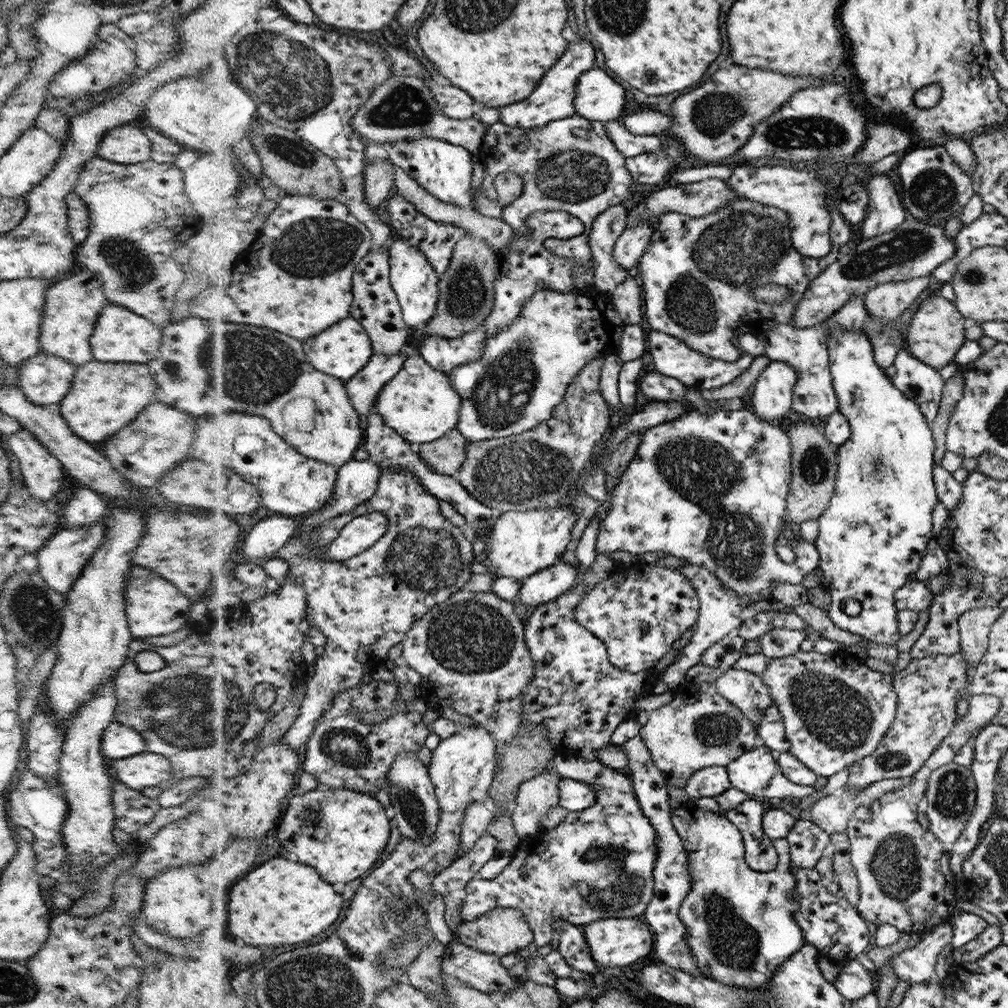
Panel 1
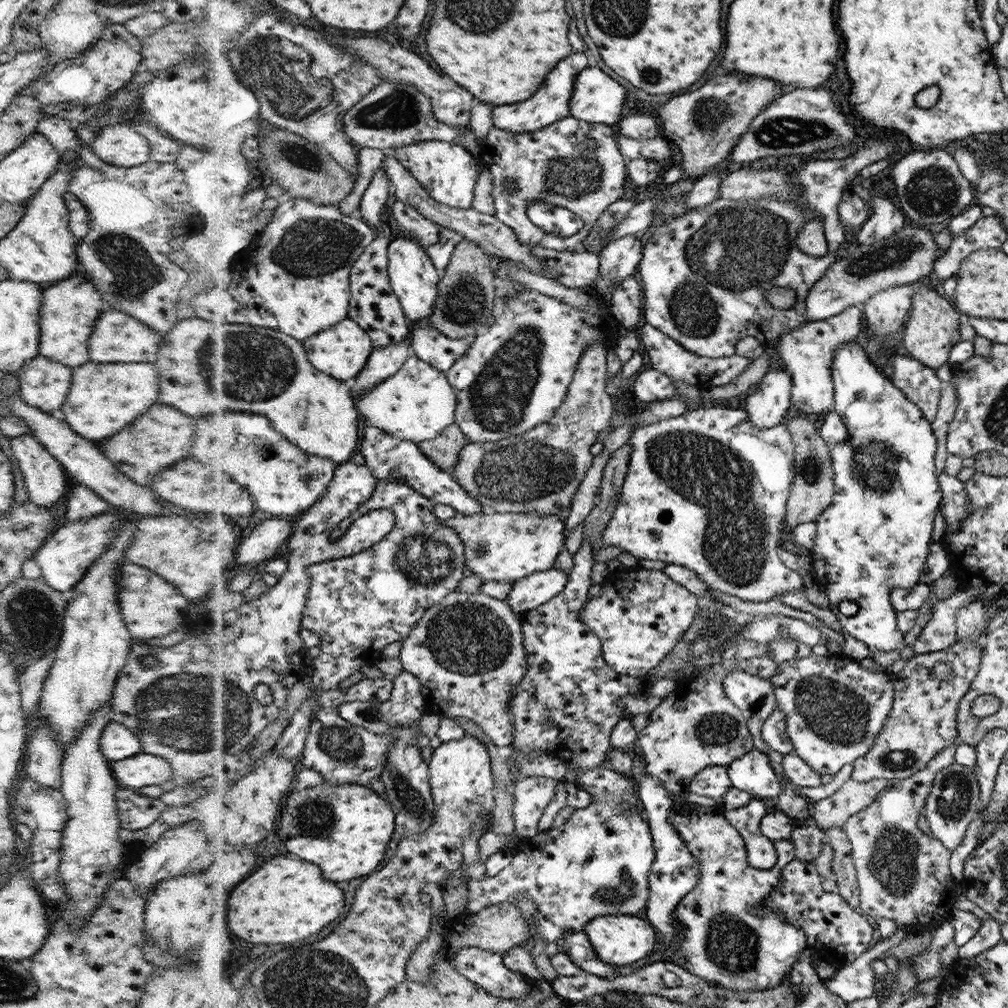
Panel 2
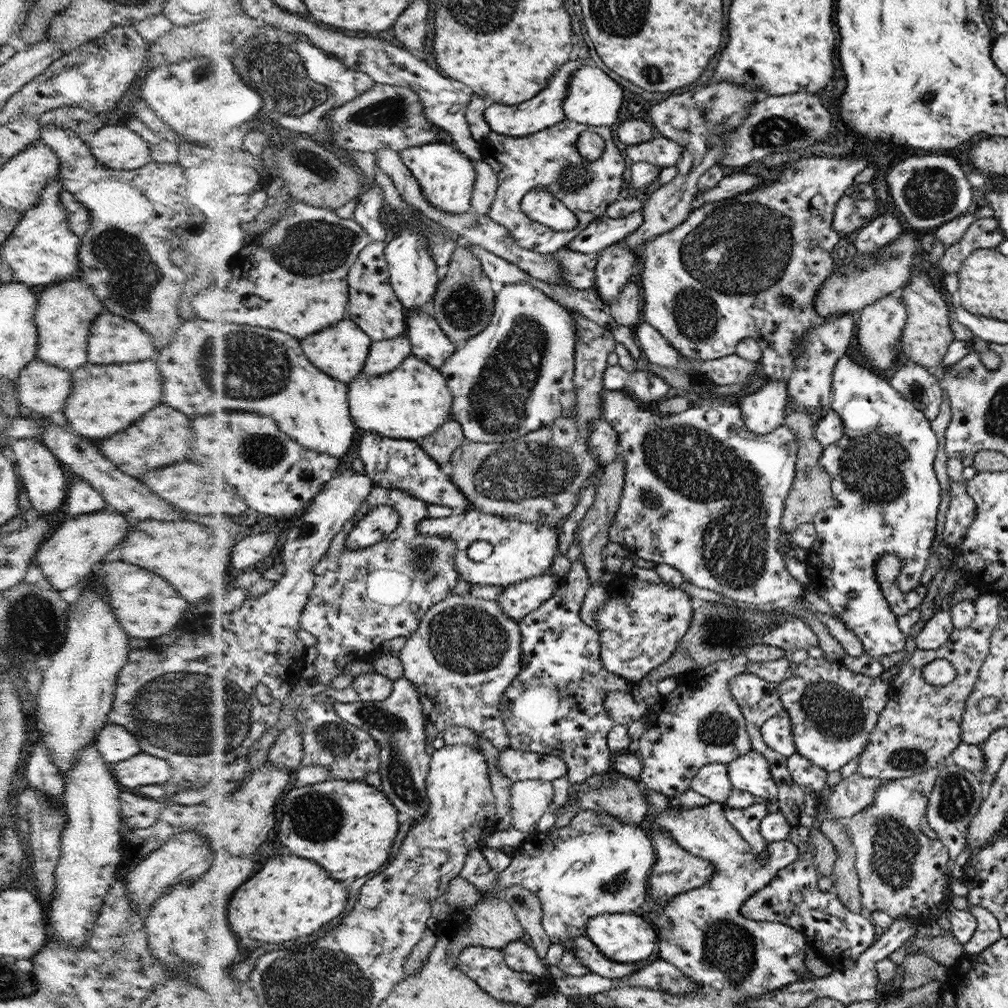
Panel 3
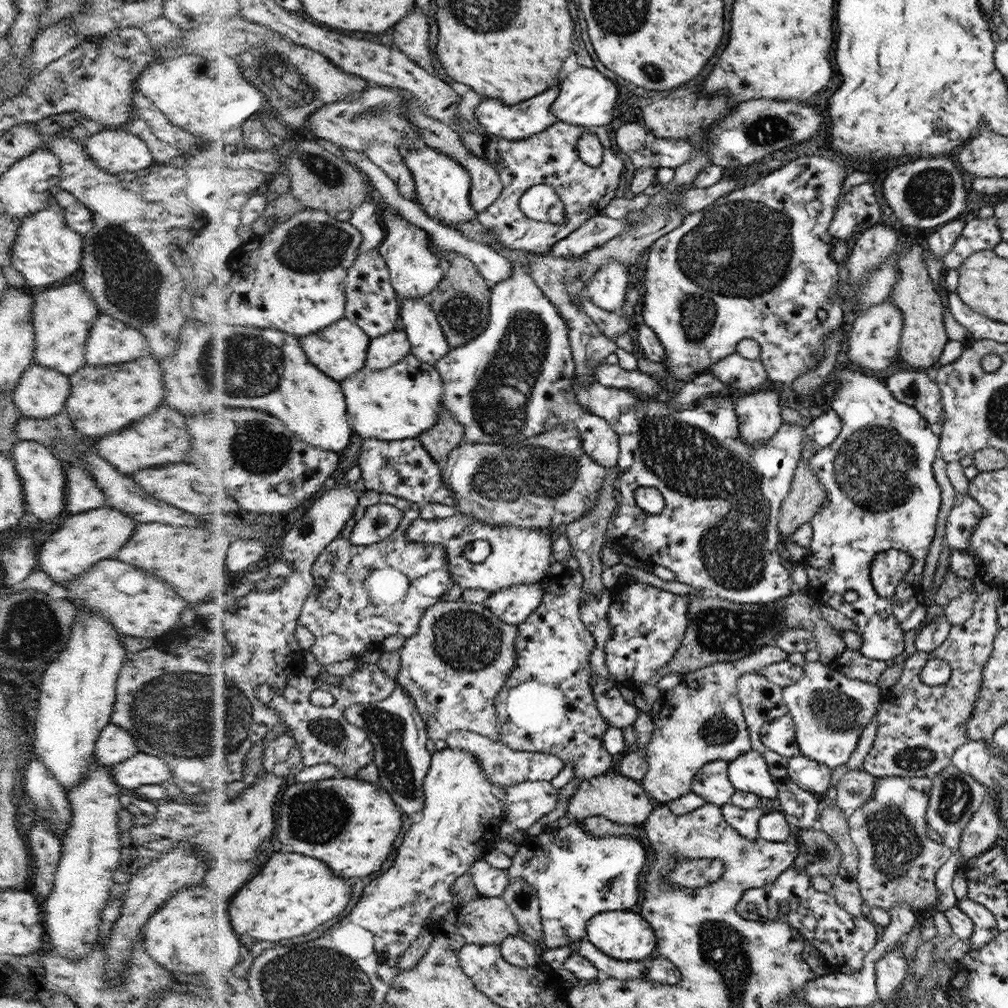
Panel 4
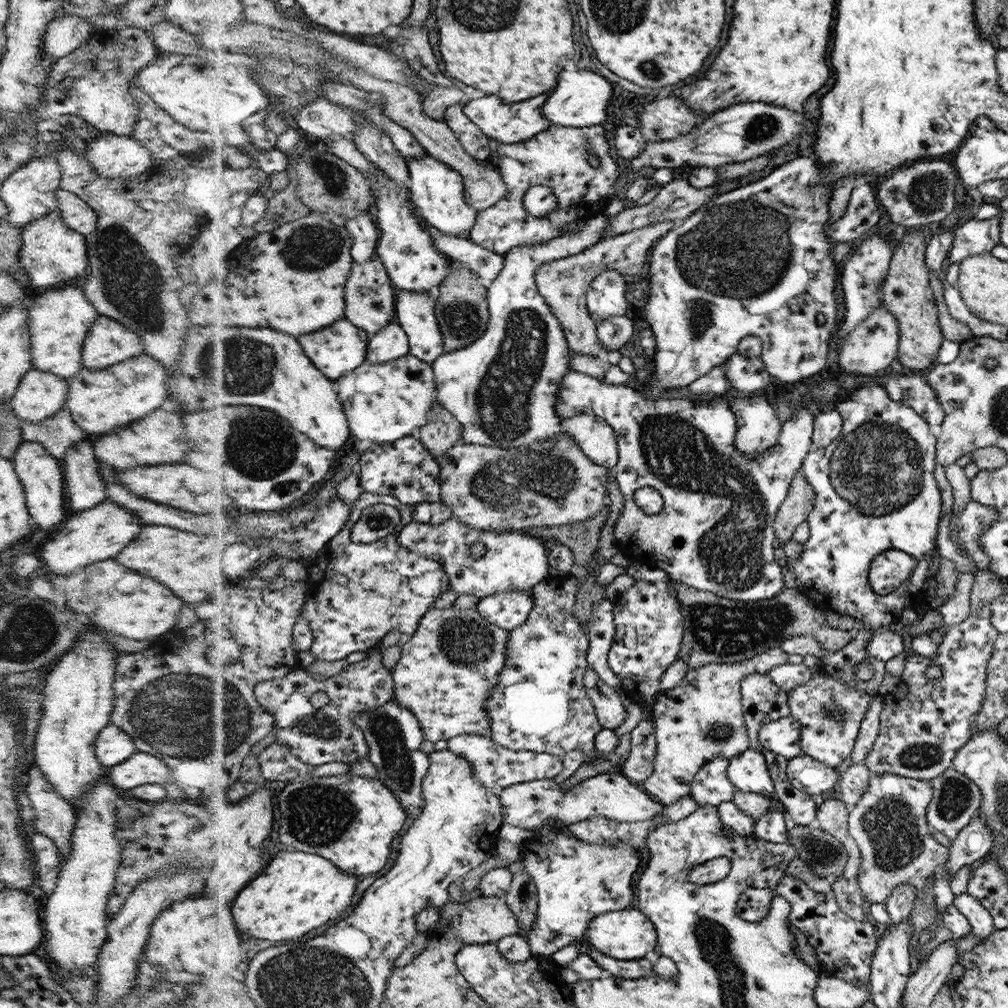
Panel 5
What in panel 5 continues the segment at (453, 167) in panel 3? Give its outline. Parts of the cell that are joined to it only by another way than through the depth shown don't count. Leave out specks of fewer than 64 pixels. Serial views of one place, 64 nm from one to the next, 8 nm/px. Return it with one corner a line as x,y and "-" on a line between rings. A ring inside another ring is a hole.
431,154
413,160
409,165
412,199
419,213
441,232
445,232
449,236
466,237
476,226
478,212
466,200
462,173
453,168
452,164
446,164
446,161
438,160
436,156

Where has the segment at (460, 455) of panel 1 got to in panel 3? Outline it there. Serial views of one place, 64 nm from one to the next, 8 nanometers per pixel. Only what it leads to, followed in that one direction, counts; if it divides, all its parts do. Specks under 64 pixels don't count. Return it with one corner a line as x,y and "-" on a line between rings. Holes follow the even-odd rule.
450,419
439,431
421,441
421,445
441,465
449,468
453,462
453,454
466,443
461,421

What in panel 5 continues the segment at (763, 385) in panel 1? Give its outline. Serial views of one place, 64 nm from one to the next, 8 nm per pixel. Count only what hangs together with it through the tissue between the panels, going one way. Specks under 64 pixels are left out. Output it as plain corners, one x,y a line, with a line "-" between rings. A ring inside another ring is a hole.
756,393
737,398
731,402
731,409
737,419
738,452
758,459
777,444
783,422
766,396

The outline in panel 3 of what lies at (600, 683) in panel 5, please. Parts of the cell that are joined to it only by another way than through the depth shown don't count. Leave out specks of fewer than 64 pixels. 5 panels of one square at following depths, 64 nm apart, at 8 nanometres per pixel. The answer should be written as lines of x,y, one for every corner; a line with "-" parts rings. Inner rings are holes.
610,692
604,697
604,708
615,724
632,724
644,714
649,714
651,706
645,702
636,702
631,693

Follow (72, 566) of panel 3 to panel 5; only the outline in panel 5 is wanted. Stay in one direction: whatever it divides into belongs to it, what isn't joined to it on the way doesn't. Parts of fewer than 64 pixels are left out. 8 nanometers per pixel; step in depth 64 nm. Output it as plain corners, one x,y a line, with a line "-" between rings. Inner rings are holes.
104,500
102,504
74,514
68,522
65,520
59,526
58,533
54,534
54,538
44,544
40,560
46,563
45,566
50,573
67,575
89,564
115,558
118,550
122,550
138,536
142,520
136,518
137,516
128,512
127,508

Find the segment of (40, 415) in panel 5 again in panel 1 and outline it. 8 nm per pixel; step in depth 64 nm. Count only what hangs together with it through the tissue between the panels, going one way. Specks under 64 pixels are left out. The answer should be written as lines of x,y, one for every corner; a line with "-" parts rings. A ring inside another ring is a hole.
41,351
19,367
18,383
25,397
38,406
61,404
72,386
76,367
59,356

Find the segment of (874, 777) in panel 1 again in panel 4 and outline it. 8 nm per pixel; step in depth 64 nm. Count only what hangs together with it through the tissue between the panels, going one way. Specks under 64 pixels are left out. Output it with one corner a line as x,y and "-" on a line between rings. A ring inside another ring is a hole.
989,590
979,596
973,604
973,613
966,622
951,625
948,638
940,647
932,652
916,651
904,661
904,668
898,682
891,688
884,703
879,708
878,731
872,747
862,764
876,779
893,776
913,780
915,777
934,777
950,765
957,748
969,742
969,720
973,716
973,708
977,706
978,693
981,692
984,665
993,651
995,636
1000,630
997,618
997,602
1003,596
1001,590
-
930,658
939,658
950,665
950,678
938,686
924,684
920,678
921,670

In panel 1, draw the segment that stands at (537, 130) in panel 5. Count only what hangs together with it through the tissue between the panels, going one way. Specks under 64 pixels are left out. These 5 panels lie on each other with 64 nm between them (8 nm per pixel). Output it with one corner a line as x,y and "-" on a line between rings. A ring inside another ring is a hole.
585,39
580,42
570,42
566,56
562,56
562,60
558,60
558,64
554,64
554,68
546,72
546,80
538,84
538,88
533,90
533,95
529,99
499,107
499,122
518,128
534,128
576,114
576,90
580,76
594,66
596,66
594,47

